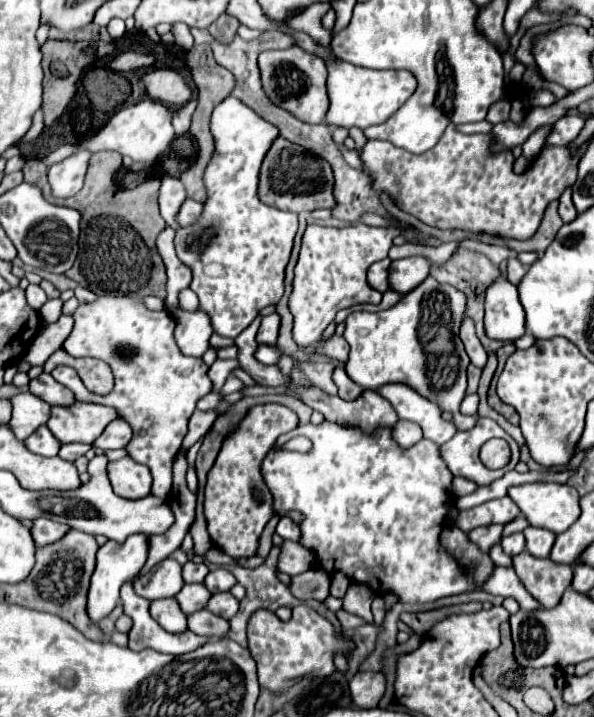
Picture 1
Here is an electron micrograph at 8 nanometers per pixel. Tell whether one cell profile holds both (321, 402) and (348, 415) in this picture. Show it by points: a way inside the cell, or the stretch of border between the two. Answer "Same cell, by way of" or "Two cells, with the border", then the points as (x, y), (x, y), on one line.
Same cell, by way of (334, 413)

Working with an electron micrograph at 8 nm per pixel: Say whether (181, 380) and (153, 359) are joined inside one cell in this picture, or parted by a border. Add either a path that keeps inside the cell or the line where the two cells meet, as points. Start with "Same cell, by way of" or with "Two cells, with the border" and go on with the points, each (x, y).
Same cell, by way of (167, 372)

